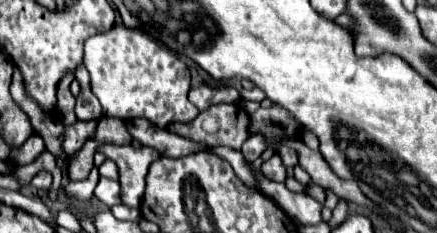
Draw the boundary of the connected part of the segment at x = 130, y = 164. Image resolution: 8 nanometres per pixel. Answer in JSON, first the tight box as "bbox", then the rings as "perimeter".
{"bbox":[99,146,159,208],"perimeter":[[[105,146],[99,148],[119,166],[119,184],[121,184],[121,200],[129,208],[139,208],[141,196],[145,190],[145,174],[151,162],[159,158],[159,152],[149,146]]]}

